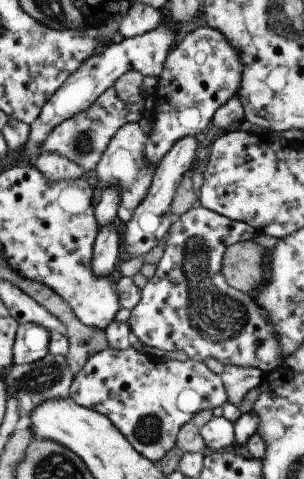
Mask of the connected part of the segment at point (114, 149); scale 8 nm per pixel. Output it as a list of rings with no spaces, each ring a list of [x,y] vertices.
[[[125,123],[113,135],[96,166],[96,174],[99,177],[97,194],[107,185],[117,185],[122,190],[117,211],[121,222],[129,222],[136,208],[147,196],[152,183],[152,174],[157,168],[157,165],[149,165],[145,160],[144,150],[147,139],[148,136],[143,132],[139,123]]]

